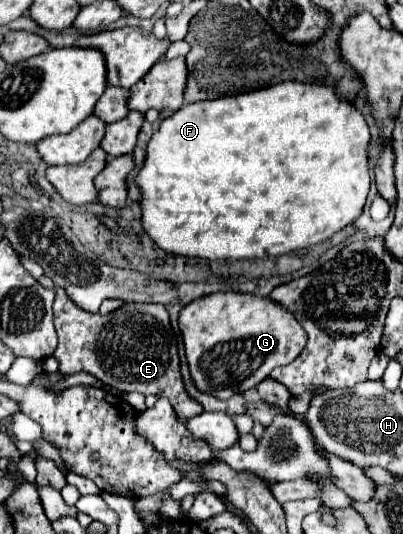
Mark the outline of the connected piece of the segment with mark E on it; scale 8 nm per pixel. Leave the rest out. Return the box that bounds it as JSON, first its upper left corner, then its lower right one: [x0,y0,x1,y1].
[53,287,203,419]

